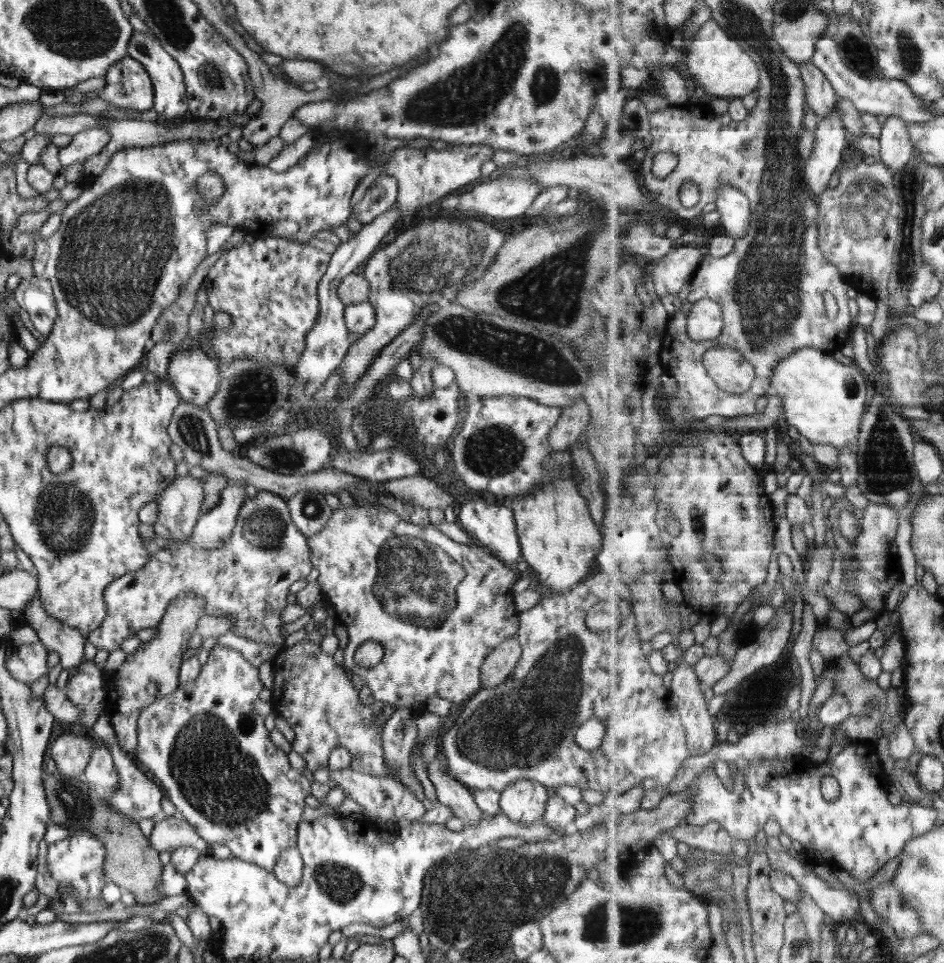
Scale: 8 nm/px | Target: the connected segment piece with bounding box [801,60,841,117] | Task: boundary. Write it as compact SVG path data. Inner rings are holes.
M813 60L801 63L802 74L806 79L807 97L810 109L818 111L822 116L832 115L840 103L840 92L832 79Z

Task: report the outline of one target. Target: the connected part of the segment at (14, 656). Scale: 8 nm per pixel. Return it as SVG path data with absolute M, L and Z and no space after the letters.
M39 640L25 645L9 645L8 659L5 659L7 672L19 682L32 684L49 674L48 653Z

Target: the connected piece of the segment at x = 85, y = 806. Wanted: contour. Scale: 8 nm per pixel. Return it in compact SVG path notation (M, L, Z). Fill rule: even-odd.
M55 770L52 774L44 773L42 783L54 824L64 826L71 835L88 833L104 842L106 846L104 872L110 882L134 893L136 904L154 904L164 898L164 894L158 892L158 883L164 866L158 858L158 850L142 834L137 822L132 822L111 808L106 797L88 789L88 784L82 777L62 777Z

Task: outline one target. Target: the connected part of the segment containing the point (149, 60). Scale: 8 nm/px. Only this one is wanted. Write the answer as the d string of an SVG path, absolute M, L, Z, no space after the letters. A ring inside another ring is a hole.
M133 31L130 41L128 41L127 55L134 60L138 60L146 69L153 84L154 108L160 119L176 120L181 119L188 111L186 103L187 89L184 84L184 76L180 65L173 56L170 56L160 41L150 32Z

